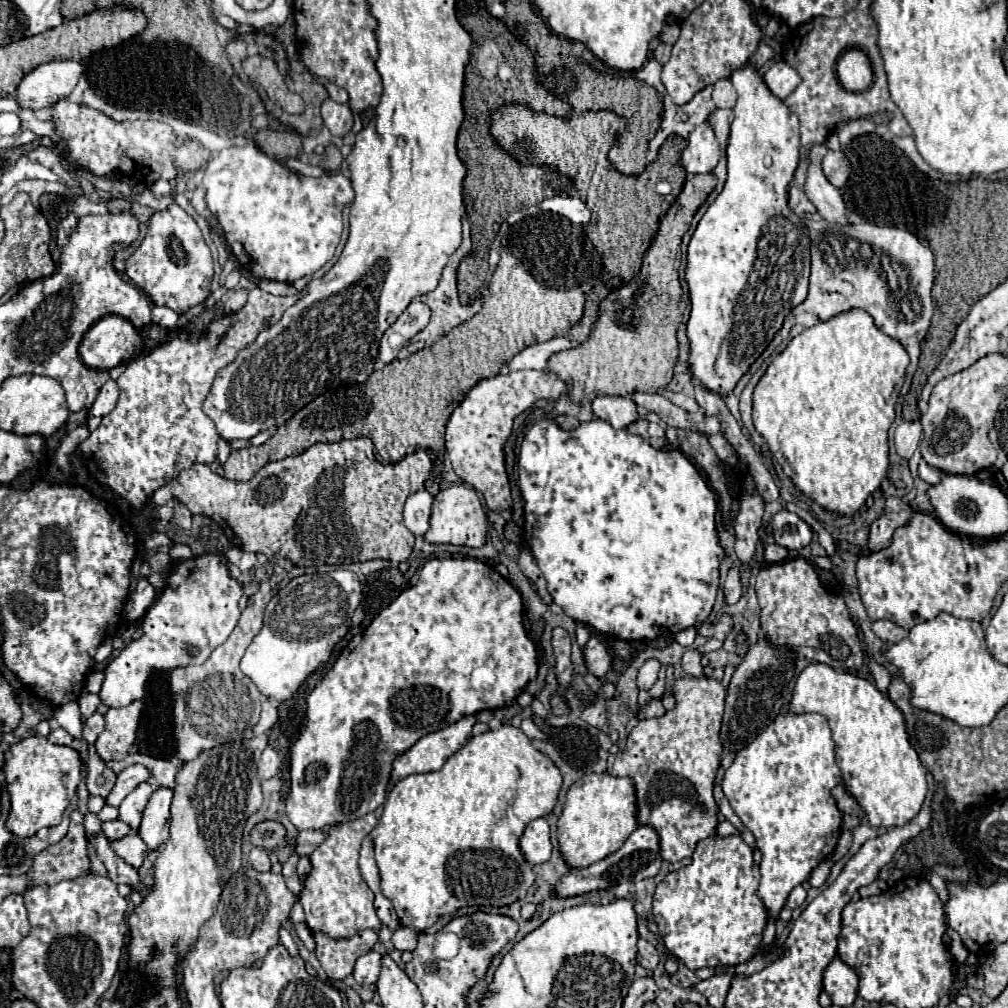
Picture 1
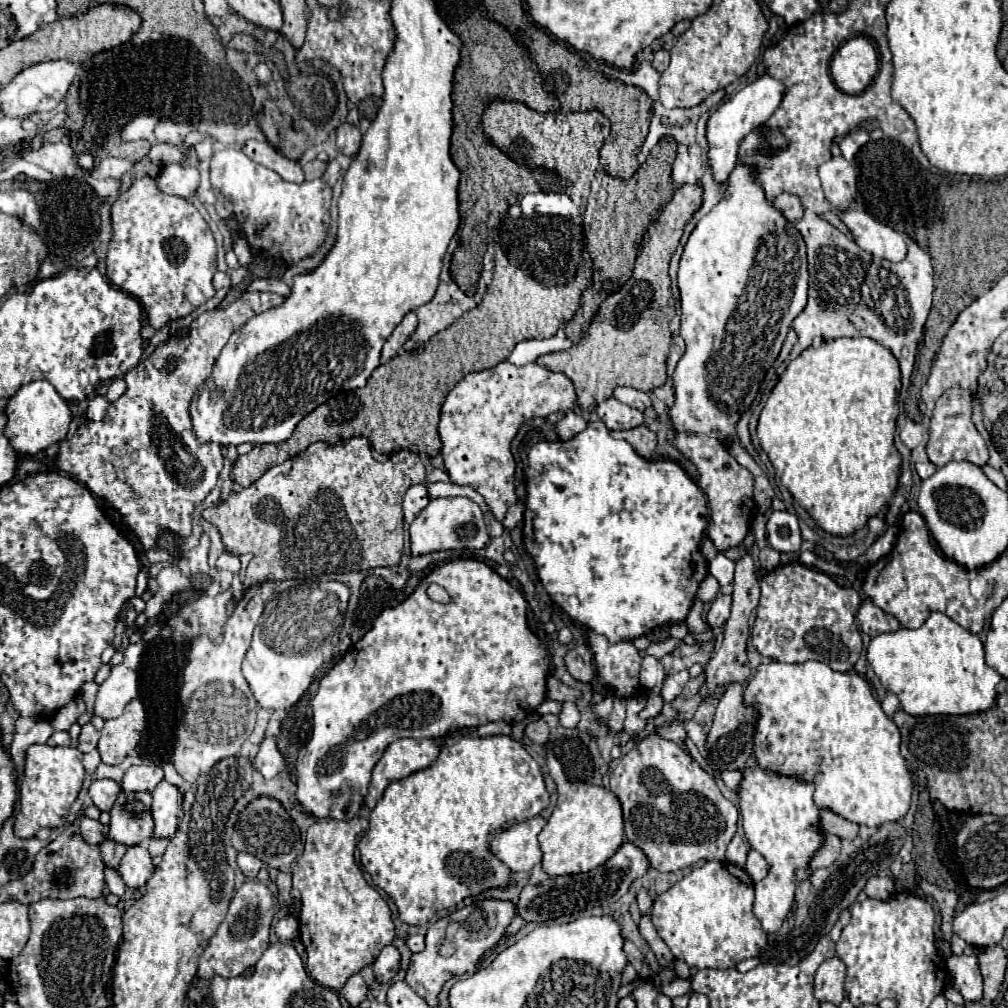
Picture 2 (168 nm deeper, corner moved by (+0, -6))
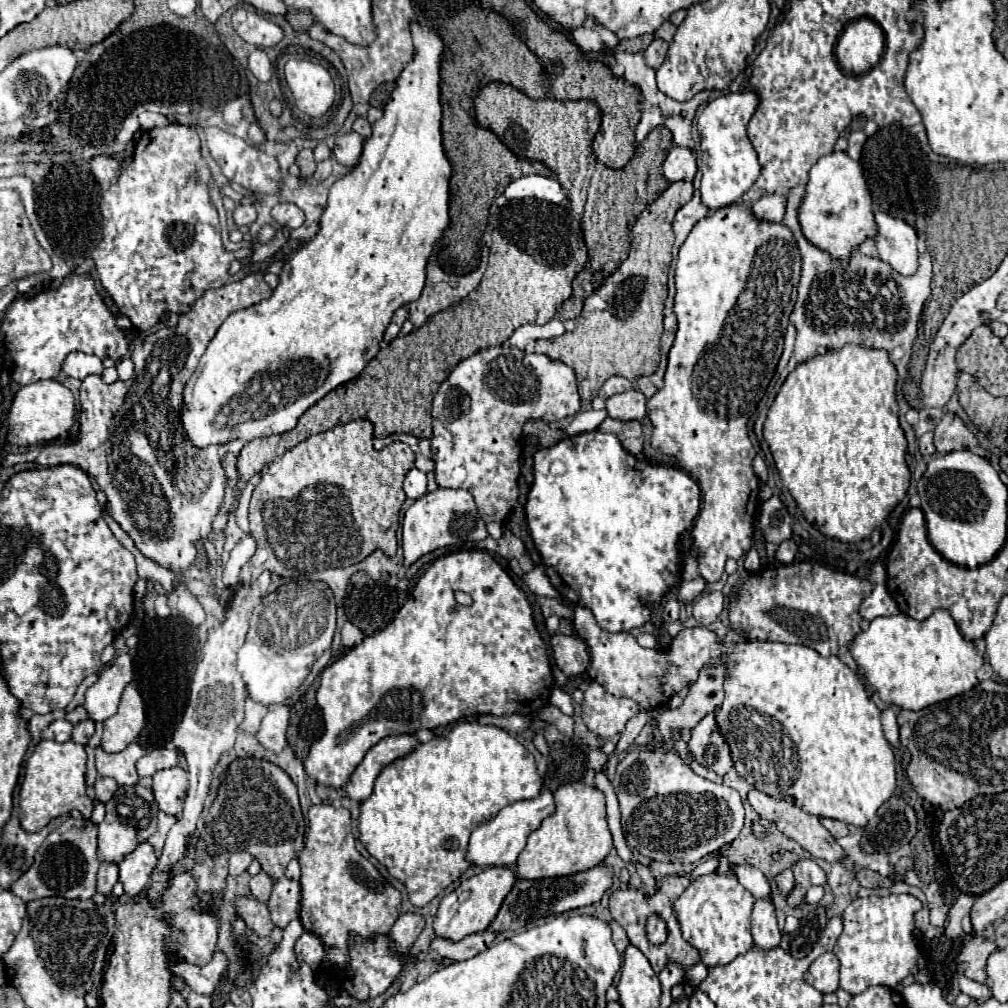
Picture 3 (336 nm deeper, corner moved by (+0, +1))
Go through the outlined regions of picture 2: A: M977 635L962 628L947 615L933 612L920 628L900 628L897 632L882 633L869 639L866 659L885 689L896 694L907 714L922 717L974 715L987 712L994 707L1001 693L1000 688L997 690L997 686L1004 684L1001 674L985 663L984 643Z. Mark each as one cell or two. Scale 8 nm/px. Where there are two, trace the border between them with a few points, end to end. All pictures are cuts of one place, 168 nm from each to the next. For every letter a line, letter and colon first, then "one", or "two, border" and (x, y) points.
A: one

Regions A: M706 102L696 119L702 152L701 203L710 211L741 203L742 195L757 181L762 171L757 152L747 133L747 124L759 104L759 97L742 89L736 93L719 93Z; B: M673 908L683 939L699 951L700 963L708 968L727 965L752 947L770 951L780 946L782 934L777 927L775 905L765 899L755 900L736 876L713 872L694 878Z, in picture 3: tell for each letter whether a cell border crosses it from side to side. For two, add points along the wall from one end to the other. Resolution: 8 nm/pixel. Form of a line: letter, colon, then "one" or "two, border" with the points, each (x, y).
A: one
B: two, border (756, 900), (750, 916), (750, 934), (754, 946)

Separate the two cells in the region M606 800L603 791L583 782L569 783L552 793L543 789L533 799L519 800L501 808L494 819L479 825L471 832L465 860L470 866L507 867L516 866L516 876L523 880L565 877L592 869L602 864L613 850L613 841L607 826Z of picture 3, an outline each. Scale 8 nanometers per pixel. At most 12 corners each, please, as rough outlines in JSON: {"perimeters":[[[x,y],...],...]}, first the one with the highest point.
{"perimeters":[[[554,791],[518,879],[574,875],[614,848],[603,791]],[[554,793],[501,808],[471,832],[465,860],[516,866]]]}

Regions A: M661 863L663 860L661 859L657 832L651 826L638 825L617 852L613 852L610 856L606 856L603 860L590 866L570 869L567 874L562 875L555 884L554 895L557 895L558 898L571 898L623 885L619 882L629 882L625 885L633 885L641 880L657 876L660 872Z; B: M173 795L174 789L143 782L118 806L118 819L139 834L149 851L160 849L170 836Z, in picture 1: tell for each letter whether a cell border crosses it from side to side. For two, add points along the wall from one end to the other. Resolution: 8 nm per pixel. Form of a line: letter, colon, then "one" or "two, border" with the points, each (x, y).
A: one
B: two, border (155, 787), (142, 812), (138, 831)

